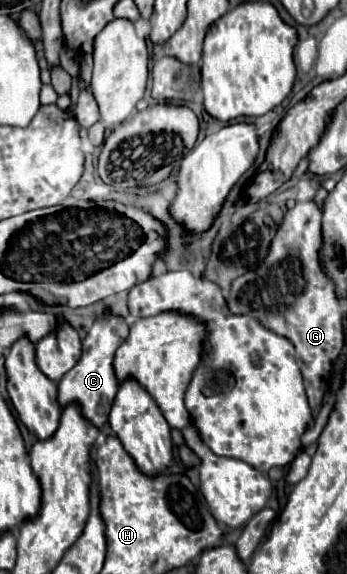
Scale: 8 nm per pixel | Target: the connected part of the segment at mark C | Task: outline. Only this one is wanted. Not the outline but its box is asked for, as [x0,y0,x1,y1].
[58,311,128,429]

